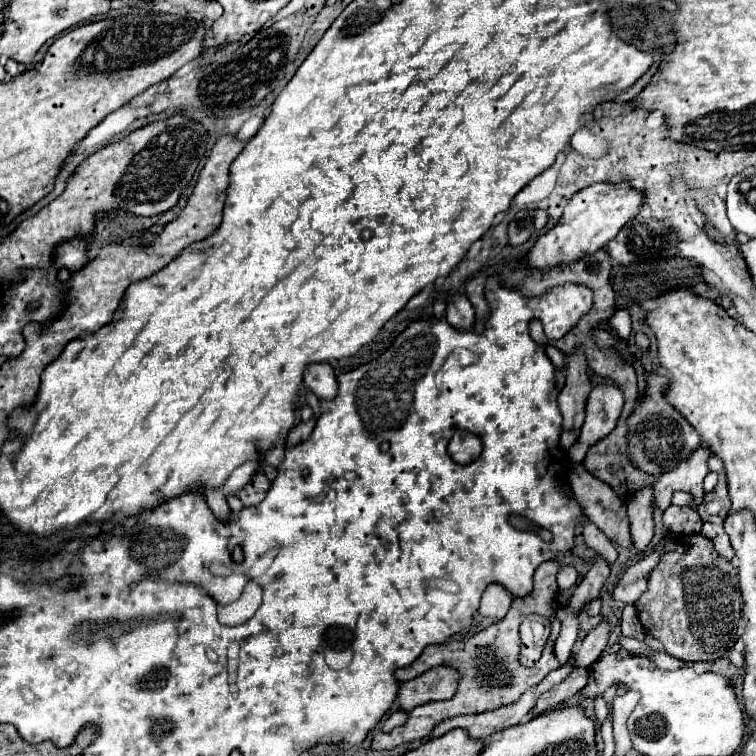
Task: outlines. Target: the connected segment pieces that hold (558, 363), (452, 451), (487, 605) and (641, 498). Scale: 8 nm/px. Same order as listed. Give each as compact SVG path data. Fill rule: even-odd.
M549 345L545 351L547 351L547 357L551 359L551 363L555 365L555 369L563 369L565 367L565 355L557 347Z
M465 429L459 431L459 433L455 431L453 439L449 441L449 455L451 455L451 459L453 459L455 463L461 463L461 465L479 459L481 449L483 449L481 439L475 437L473 433L465 431Z
M491 583L487 585L483 597L481 597L481 607L479 607L479 615L483 617L491 617L491 619L501 619L507 609L511 607L513 597L507 595L507 589L499 583Z
M643 489L637 497L633 497L627 505L629 529L635 551L639 555L645 553L651 537L653 537L653 505L651 505L651 489Z

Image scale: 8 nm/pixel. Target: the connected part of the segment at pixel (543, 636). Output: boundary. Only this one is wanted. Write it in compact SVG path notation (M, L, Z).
M529 615L523 619L521 623L521 653L519 653L519 661L521 665L535 665L541 657L541 651L547 643L547 637L549 637L549 621L545 617L539 617L539 615Z

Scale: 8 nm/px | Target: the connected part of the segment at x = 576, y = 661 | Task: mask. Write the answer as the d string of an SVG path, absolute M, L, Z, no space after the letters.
M601 621L585 639L583 643L575 649L573 653L573 669L577 667L589 667L593 665L601 651L607 647L607 637L609 637L609 625L605 621Z

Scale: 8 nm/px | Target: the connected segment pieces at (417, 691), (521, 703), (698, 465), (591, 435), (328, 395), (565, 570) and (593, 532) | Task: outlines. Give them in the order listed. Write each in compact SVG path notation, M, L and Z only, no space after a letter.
M435 667L423 673L421 677L415 677L411 681L399 683L397 691L397 703L399 709L409 713L417 705L425 705L429 701L443 701L451 699L457 689L457 671L451 667Z
M571 661L561 665L559 671L551 671L539 685L535 685L527 693L523 693L523 697L519 701L505 705L503 709L495 709L491 713L481 713L481 715L459 715L455 719L437 723L435 729L431 731L431 739L437 735L443 735L445 731L451 731L451 729L465 729L469 733L469 737L483 741L503 729L509 729L509 727L521 723L529 715L529 711L533 709L533 705L541 693L549 691L553 685L563 681L569 673L571 673Z
M699 447L691 459L683 461L683 465L677 465L671 473L665 473L653 485L653 505L659 511L665 511L671 505L671 493L675 491L687 491L697 499L697 503L701 503L705 497L703 479L709 473L707 457L709 457L709 449Z
M599 383L593 385L587 397L587 407L585 407L585 417L581 433L573 447L569 449L569 457L573 463L583 461L583 453L587 451L587 445L593 445L595 441L603 439L607 433L613 431L621 407L623 407L623 393L615 385Z
M327 363L309 367L303 375L303 381L305 381L305 387L315 393L317 399L333 401L337 397L339 383L335 379L335 373L333 373L331 365L327 365Z
M563 565L557 573L557 583L559 589L571 589L577 583L577 569L573 565Z
M593 523L583 525L583 539L585 539L587 547L595 549L597 553L601 553L611 565L615 563L615 559L617 559L617 551L615 551L613 543L603 535L603 531L601 531L597 525L593 525Z

